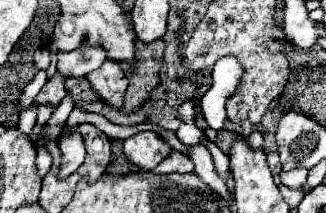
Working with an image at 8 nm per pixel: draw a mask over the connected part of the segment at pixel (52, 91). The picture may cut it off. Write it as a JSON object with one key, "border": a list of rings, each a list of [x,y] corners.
{"border":[[[55,73],[47,83],[45,87],[41,89],[41,93],[35,97],[35,103],[41,105],[41,103],[49,103],[53,107],[57,107],[61,103],[61,99],[67,95],[67,89],[65,89],[65,81],[69,77],[61,77],[61,73]]]}

